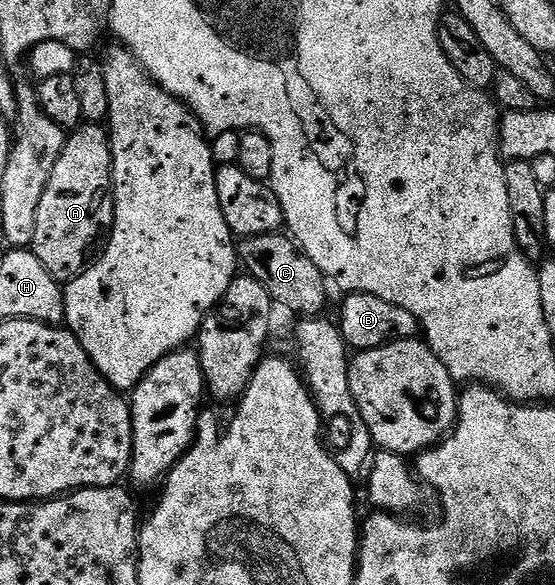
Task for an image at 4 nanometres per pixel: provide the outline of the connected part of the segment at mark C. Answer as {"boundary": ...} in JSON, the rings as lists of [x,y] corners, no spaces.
{"boundary":[[[289,235],[248,236],[237,245],[237,249],[241,267],[245,269],[249,276],[256,278],[256,282],[260,282],[260,286],[264,286],[264,290],[268,290],[271,300],[279,309],[287,308],[288,311],[295,312],[295,317],[298,318],[318,318],[323,315],[322,307],[326,304],[327,281],[316,266],[316,262],[312,262],[312,258],[305,256],[301,248],[294,243]]]}

